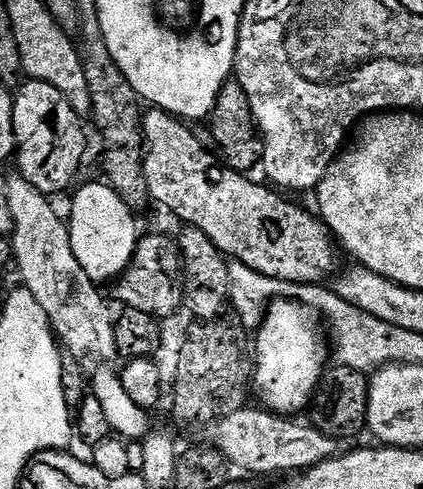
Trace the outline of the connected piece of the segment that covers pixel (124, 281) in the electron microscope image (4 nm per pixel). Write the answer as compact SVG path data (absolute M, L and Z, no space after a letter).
M146 236L138 241L134 257L125 272L113 281L114 296L120 305L135 308L144 314L164 322L170 316L179 315L184 304L184 277L182 274L182 252L178 241L171 236Z

